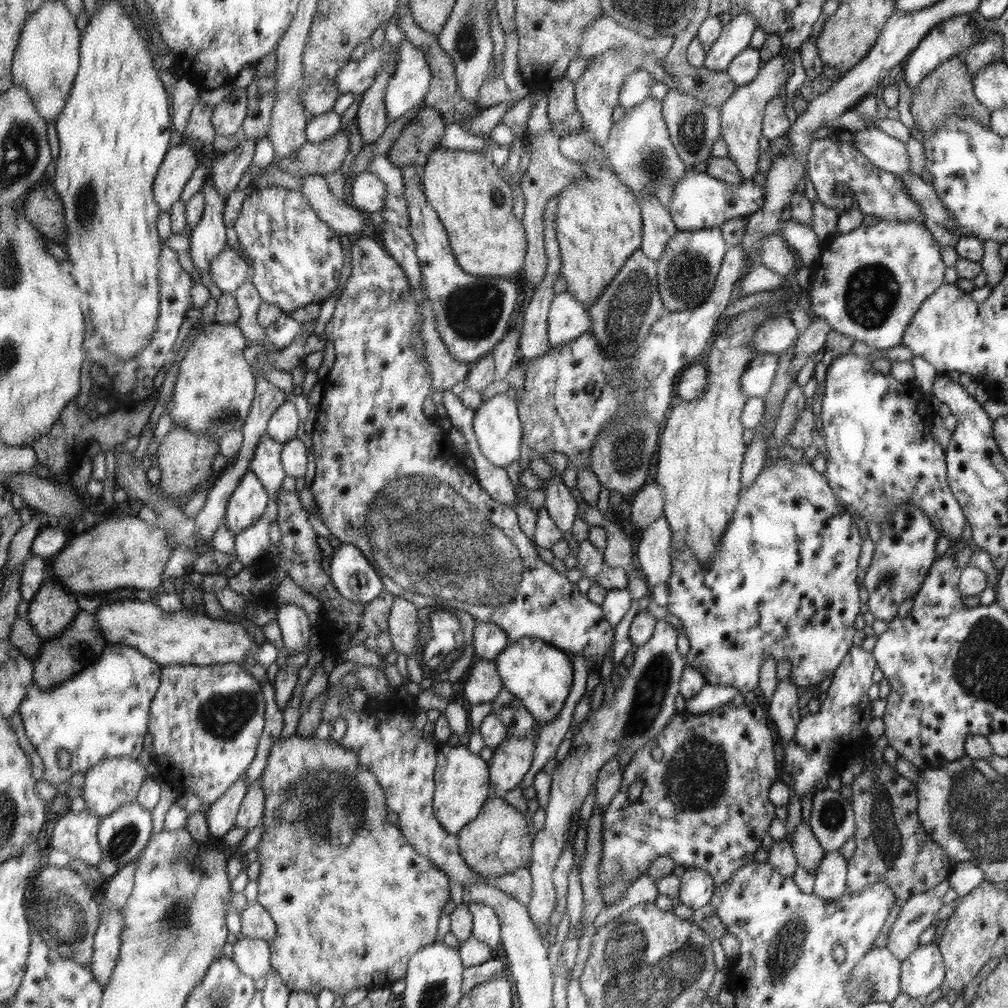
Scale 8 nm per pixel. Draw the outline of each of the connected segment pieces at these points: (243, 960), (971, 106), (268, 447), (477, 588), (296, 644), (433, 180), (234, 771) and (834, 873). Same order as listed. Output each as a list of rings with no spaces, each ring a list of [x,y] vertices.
[[[263,939],[238,940],[234,946],[232,960],[243,968],[244,975],[256,980],[273,972],[271,966],[271,944]]]
[[[952,56],[948,60],[941,62],[936,68],[933,68],[918,83],[918,86],[913,88],[910,111],[917,129],[924,130],[927,134],[933,134],[937,128],[942,127],[946,123],[946,119],[950,115],[966,118],[974,117],[978,123],[988,127],[991,113],[975,97],[971,80],[972,76],[966,63],[960,61],[957,56]]]
[[[264,433],[256,445],[254,458],[250,462],[249,472],[256,475],[269,496],[273,496],[282,488],[284,478],[287,476],[282,467],[282,447],[283,444],[276,442],[270,435]]]
[[[374,235],[354,237],[351,248],[352,272],[336,301],[333,316],[325,327],[325,340],[334,344],[336,354],[333,367],[323,381],[322,399],[317,407],[317,417],[311,432],[312,448],[316,456],[316,476],[309,489],[314,495],[314,502],[318,505],[319,518],[338,541],[353,544],[363,551],[384,579],[385,592],[412,602],[417,610],[441,609],[447,606],[465,610],[476,621],[494,622],[502,627],[509,638],[508,644],[526,637],[539,638],[563,651],[570,650],[575,656],[582,655],[592,668],[600,668],[604,656],[613,652],[614,625],[605,618],[603,608],[599,604],[592,603],[582,592],[578,592],[578,588],[566,576],[558,574],[550,563],[546,564],[546,560],[539,554],[539,547],[535,545],[535,541],[530,540],[520,529],[517,514],[512,506],[508,507],[492,499],[492,496],[484,491],[479,480],[465,466],[465,460],[455,453],[450,439],[446,436],[445,426],[438,426],[438,420],[434,422],[434,416],[428,418],[424,414],[424,398],[430,394],[430,386],[433,386],[433,382],[424,362],[421,361],[420,354],[417,353],[416,342],[412,342],[413,329],[420,320],[421,314],[420,304],[413,297],[411,280],[407,277],[406,271]]]
[[[294,604],[277,606],[276,620],[281,630],[282,640],[287,654],[303,652],[309,642],[314,626],[310,623],[310,618],[304,609]]]
[[[438,146],[421,168],[427,202],[439,213],[449,234],[451,250],[468,274],[480,277],[513,278],[525,265],[524,228],[512,214],[512,190],[500,176],[492,158],[478,151]]]
[[[240,663],[164,666],[162,684],[151,702],[148,733],[154,739],[152,755],[178,794],[193,790],[207,806],[218,801],[250,768],[265,731],[263,686]]]
[[[839,850],[825,852],[815,871],[813,894],[829,902],[840,902],[847,893],[846,858]]]

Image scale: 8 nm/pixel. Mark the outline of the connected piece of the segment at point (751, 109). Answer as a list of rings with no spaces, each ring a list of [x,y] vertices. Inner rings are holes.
[[[780,54],[770,61],[764,61],[758,74],[748,84],[737,87],[737,90],[728,97],[721,108],[721,112],[723,112],[721,138],[726,141],[728,146],[727,157],[736,163],[745,180],[752,180],[758,171],[757,164],[761,153],[758,140],[762,135],[761,130],[766,106],[768,106],[768,101],[778,94],[779,88],[788,76],[788,67],[786,67],[788,60],[788,56]]]

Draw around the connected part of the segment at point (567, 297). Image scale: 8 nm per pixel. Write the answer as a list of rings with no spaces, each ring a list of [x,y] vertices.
[[[572,293],[555,294],[548,318],[547,333],[551,348],[565,347],[584,333],[590,332],[594,321],[587,308],[580,304]]]

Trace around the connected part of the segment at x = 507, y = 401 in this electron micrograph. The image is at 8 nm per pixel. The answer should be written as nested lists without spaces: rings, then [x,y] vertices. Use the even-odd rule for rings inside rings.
[[[504,392],[495,395],[475,410],[472,423],[480,448],[480,453],[494,466],[506,468],[508,464],[517,462],[521,464],[523,458],[523,427],[522,419],[519,418],[518,403],[508,397]]]

